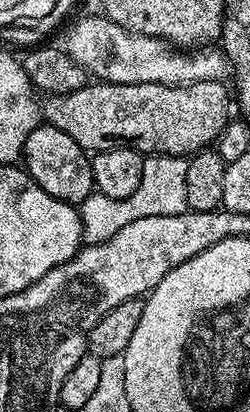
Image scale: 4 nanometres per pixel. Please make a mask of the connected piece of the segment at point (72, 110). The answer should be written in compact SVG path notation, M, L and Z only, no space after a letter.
M194 81L188 85L162 85L161 83L129 83L109 85L88 83L77 91L60 97L48 96L41 105L41 117L48 125L55 125L69 139L88 151L126 147L144 155L187 157L214 146L229 122L227 108L233 101L223 81Z

